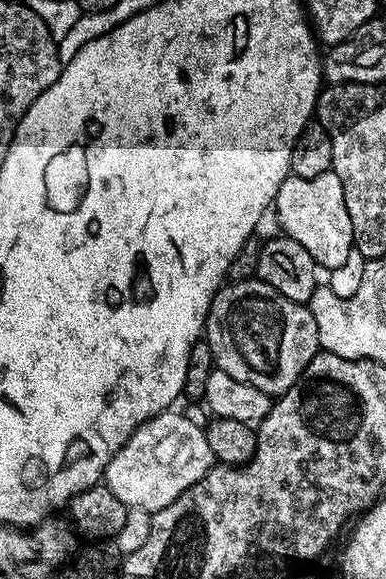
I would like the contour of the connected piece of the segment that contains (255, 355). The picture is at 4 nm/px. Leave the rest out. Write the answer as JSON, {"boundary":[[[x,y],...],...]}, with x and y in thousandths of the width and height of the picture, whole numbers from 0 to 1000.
{"boundary":[[[666,478],[632,487],[596,487],[567,499],[544,520],[544,537],[534,541],[528,587],[544,598],[562,637],[702,684],[746,677],[746,670],[767,663],[788,636],[798,636],[798,629],[829,608],[819,553],[801,527],[746,518],[746,511],[725,511],[715,497]]]}

